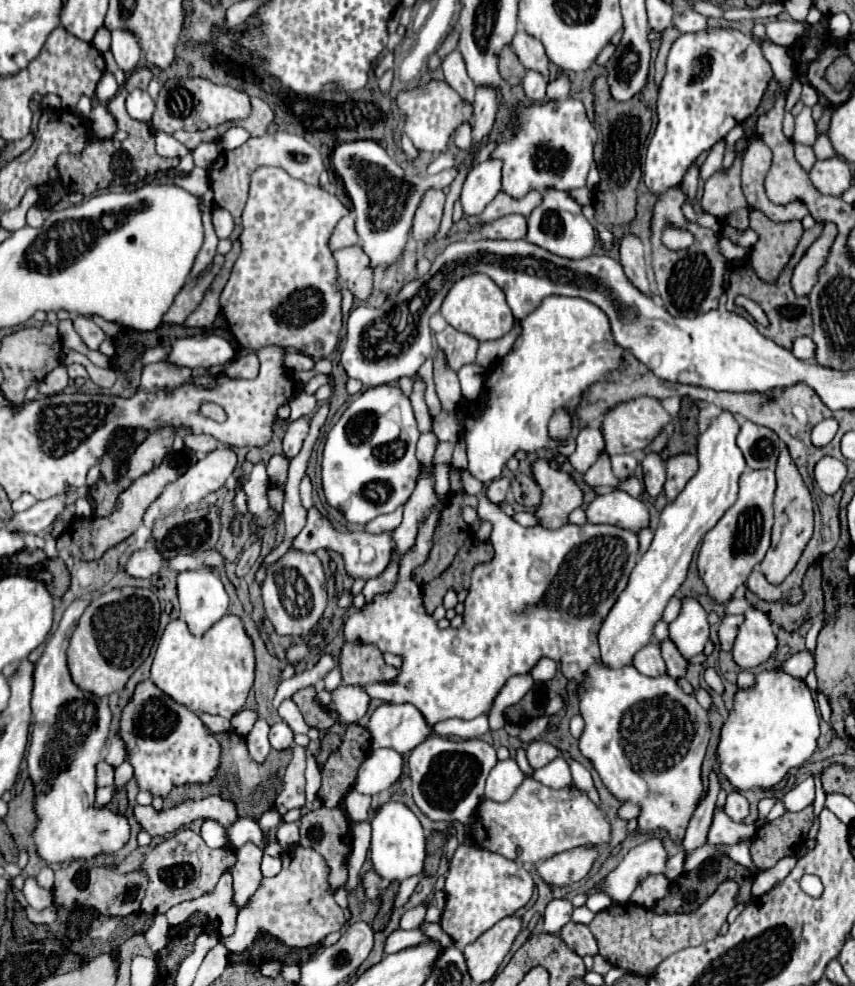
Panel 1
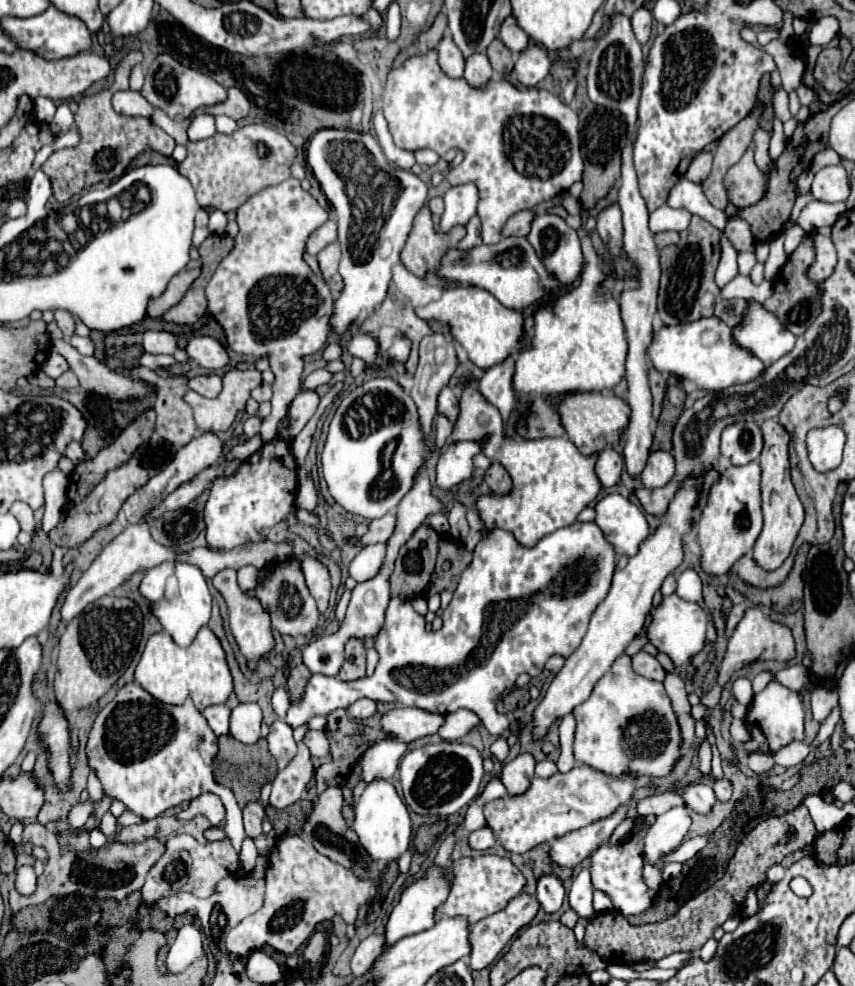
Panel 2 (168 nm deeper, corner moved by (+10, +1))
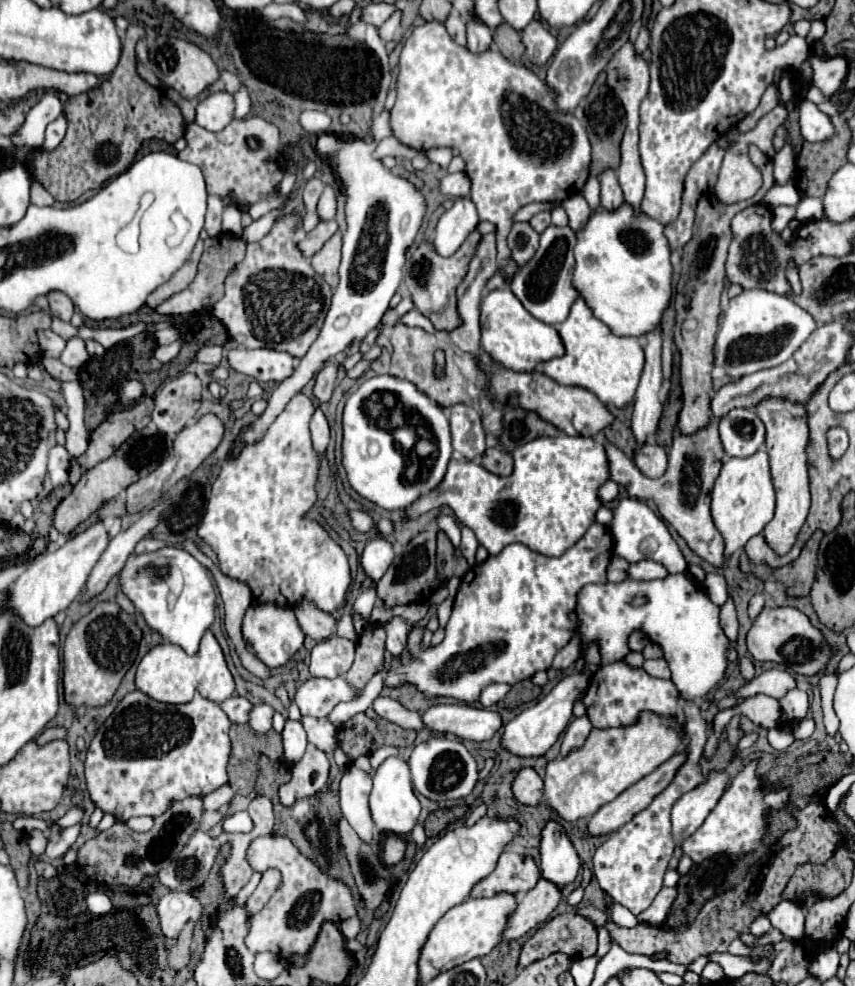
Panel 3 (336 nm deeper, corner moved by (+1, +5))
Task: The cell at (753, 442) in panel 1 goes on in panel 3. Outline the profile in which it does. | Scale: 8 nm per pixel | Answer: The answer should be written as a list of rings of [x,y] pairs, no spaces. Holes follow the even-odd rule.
[[[732,409],[720,419],[720,439],[728,457],[750,457],[766,441],[766,429],[754,409]]]

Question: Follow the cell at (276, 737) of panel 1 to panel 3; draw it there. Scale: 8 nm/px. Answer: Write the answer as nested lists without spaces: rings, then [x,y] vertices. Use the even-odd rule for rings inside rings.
[[[286,721],[286,727],[282,731],[282,743],[284,743],[284,759],[294,765],[302,759],[304,751],[306,751],[306,731],[302,727],[300,721]]]

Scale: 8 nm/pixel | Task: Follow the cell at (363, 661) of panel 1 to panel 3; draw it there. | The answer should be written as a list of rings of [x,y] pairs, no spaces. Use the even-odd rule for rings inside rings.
[[[368,623],[364,627],[364,633],[356,643],[356,661],[346,673],[346,681],[354,689],[364,689],[368,679],[384,669],[384,639],[386,633],[380,625]]]

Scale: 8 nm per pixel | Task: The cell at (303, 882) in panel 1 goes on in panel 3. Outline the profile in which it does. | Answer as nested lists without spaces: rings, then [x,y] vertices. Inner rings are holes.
[[[280,835],[258,837],[248,847],[248,861],[252,861],[256,871],[266,871],[268,867],[276,867],[282,873],[282,881],[270,901],[252,915],[252,927],[246,935],[246,947],[252,953],[272,951],[280,957],[290,955],[304,955],[314,945],[318,931],[324,921],[340,923],[352,915],[356,915],[356,905],[350,893],[350,887],[326,875],[312,859],[300,853],[300,849],[288,839]]]

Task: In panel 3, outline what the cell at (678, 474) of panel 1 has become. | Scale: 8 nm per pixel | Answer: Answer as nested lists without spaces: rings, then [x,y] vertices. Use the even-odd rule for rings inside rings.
[[[646,443],[638,447],[634,463],[646,477],[650,479],[662,477],[668,469],[668,451],[656,443]]]

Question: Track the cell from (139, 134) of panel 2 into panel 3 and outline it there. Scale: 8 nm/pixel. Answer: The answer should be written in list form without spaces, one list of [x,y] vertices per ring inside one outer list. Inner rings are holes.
[[[128,27],[120,63],[110,79],[88,93],[70,97],[64,107],[68,117],[68,133],[64,141],[52,153],[38,149],[28,157],[32,177],[38,179],[56,201],[76,201],[88,189],[98,189],[108,179],[124,173],[146,139],[160,137],[168,143],[176,143],[184,135],[184,119],[180,109],[168,101],[164,91],[148,85],[136,73],[134,47],[144,35],[146,33],[142,27]]]

